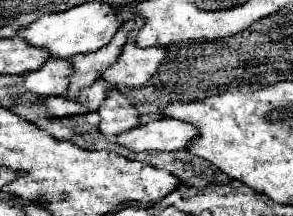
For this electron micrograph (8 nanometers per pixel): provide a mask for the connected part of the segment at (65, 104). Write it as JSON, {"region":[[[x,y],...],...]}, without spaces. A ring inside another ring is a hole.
{"region":[[[51,97],[45,99],[45,107],[49,109],[51,115],[55,117],[69,117],[69,115],[83,115],[89,109],[81,103],[77,103],[75,99],[63,99],[63,97]]]}

